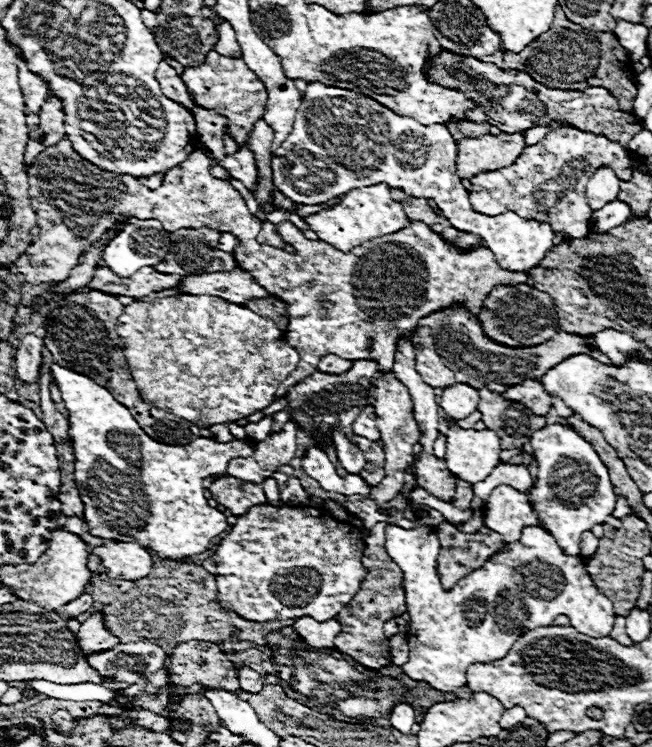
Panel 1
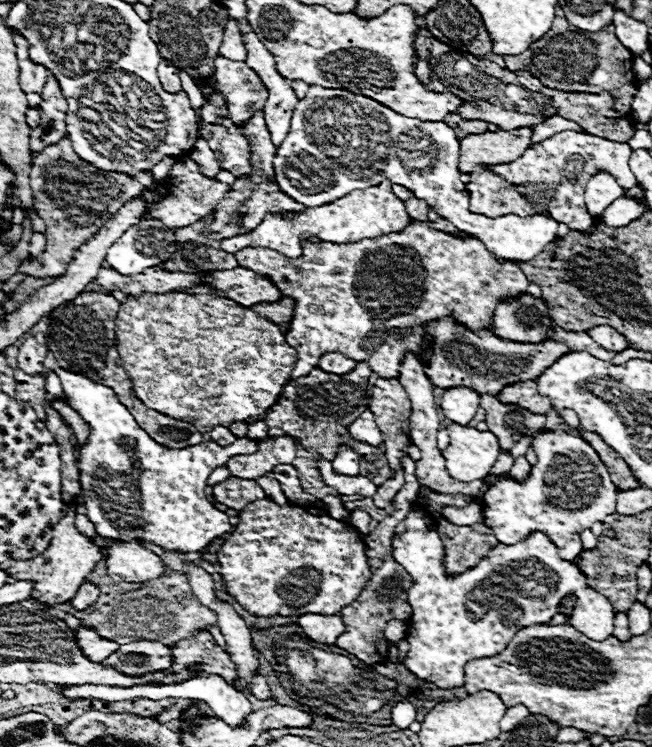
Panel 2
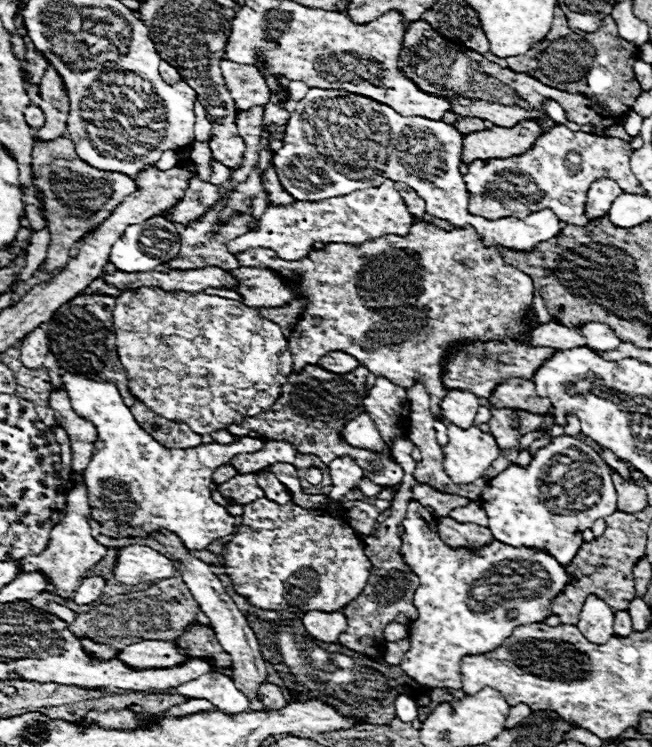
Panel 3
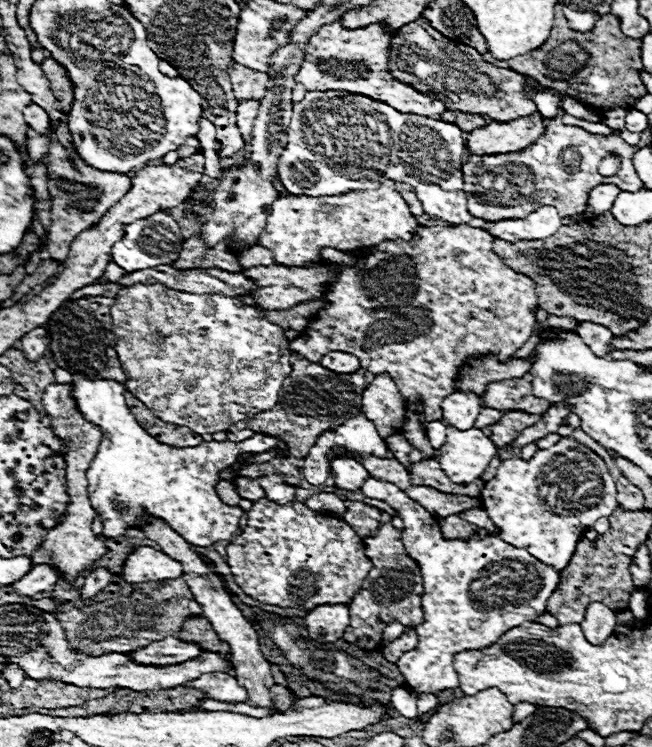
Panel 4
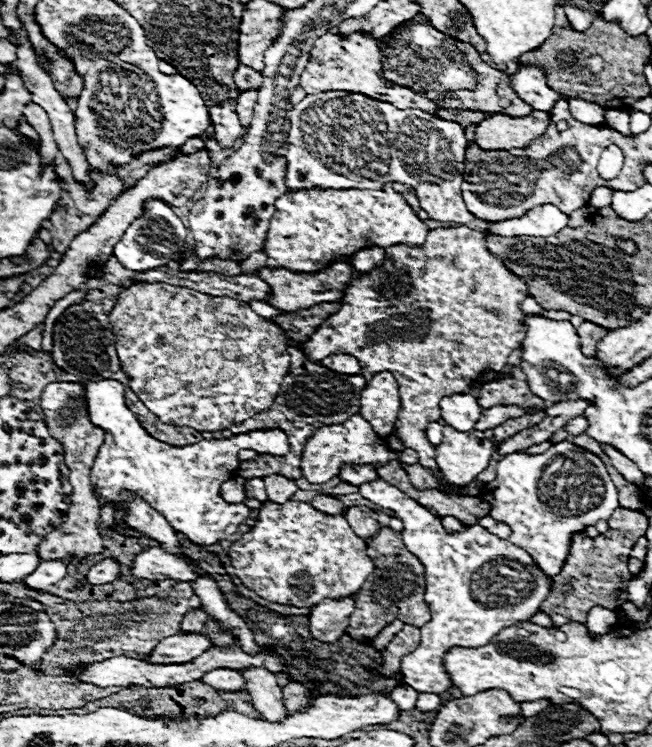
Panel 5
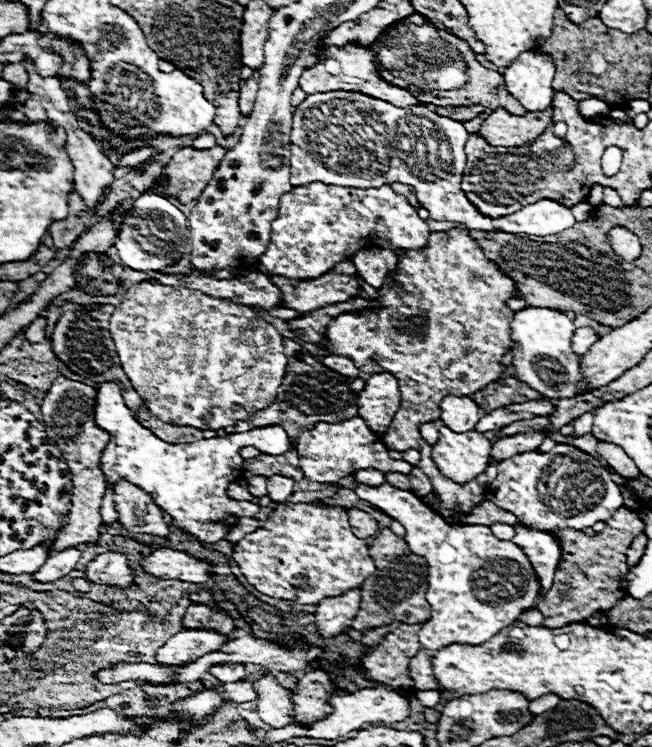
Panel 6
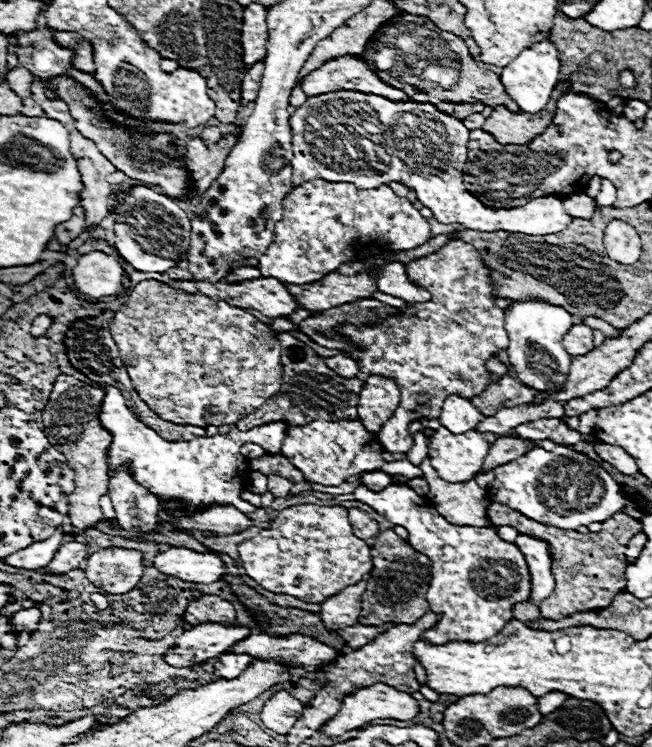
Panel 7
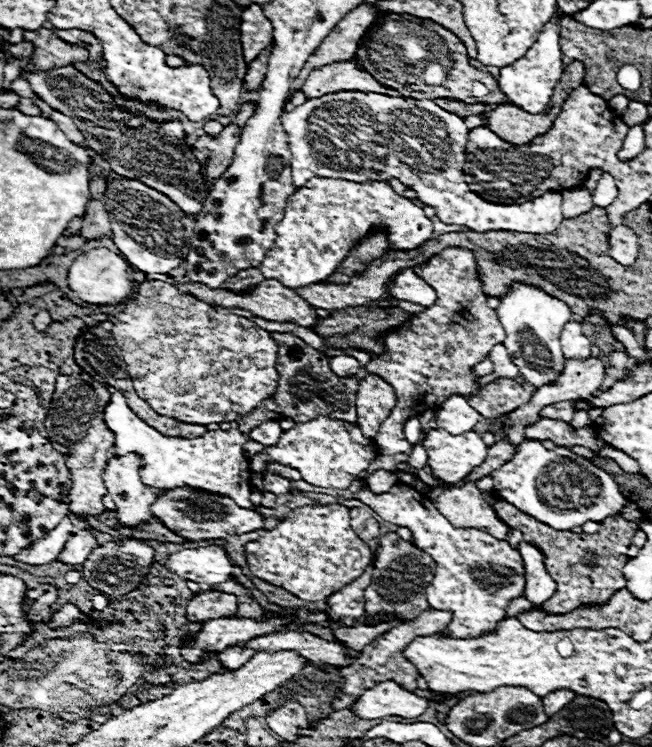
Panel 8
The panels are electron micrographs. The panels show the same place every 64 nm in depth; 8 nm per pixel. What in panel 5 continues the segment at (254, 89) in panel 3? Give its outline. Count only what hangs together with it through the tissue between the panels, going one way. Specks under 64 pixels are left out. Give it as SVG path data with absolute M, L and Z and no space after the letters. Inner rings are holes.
M244 64L238 66L234 78L236 78L238 92L248 90L248 88L260 88L260 84L262 84L262 74L256 72L256 70L252 70L250 66L244 66Z

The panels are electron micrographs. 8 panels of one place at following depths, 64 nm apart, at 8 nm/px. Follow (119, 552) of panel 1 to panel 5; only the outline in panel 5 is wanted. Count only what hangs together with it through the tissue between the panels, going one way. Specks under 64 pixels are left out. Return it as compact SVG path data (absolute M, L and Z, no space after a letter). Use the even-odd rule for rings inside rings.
M146 548L134 560L132 574L136 578L148 580L178 580L178 582L192 582L198 574L192 570L188 560L170 554L162 548Z

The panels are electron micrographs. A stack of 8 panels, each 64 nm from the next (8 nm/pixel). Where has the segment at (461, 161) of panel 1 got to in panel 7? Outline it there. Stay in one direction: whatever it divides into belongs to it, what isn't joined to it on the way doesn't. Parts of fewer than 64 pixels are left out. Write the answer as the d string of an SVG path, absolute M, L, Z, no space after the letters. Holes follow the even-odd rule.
M568 80L556 84L556 90L552 92L548 106L540 114L510 112L506 106L496 106L492 110L492 116L486 118L486 124L482 126L482 130L490 132L500 144L528 144L532 138L542 134L552 124L556 102L562 94L568 94L568 92L570 92Z

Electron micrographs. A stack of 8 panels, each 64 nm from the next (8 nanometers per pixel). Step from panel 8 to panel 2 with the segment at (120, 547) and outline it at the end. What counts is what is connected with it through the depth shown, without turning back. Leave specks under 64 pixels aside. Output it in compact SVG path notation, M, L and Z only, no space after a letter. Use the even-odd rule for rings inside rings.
M84 582L84 586L80 586L76 598L74 598L70 604L72 604L74 608L78 608L78 610L84 610L84 608L92 606L92 604L98 600L98 596L100 596L100 588L98 588L98 584Z

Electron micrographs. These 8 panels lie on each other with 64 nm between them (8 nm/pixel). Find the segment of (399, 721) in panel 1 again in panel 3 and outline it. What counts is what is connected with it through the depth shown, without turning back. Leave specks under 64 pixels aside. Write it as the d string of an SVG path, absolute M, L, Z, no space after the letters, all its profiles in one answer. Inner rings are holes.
M398 694L396 700L394 700L394 706L396 706L396 716L400 720L412 722L412 720L418 718L418 706L408 694Z

